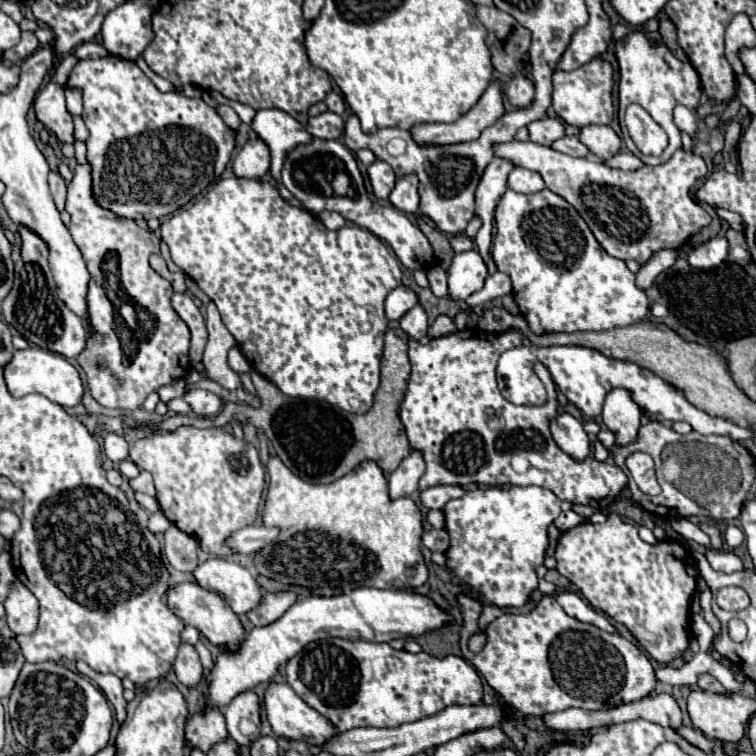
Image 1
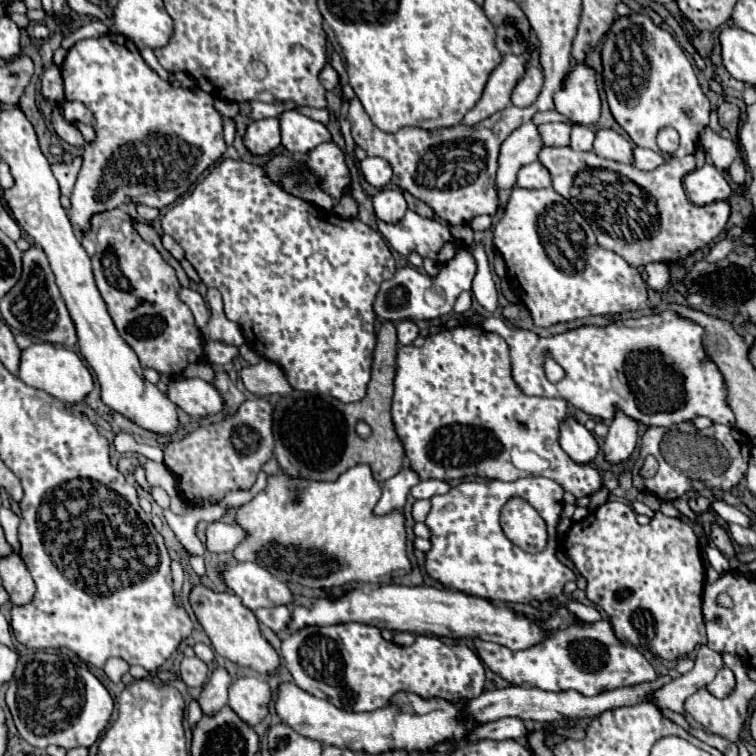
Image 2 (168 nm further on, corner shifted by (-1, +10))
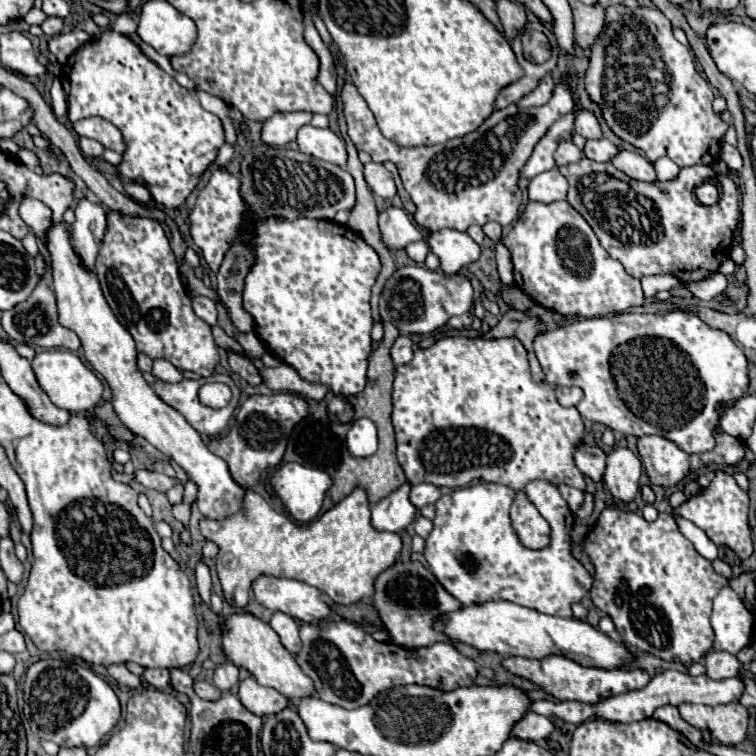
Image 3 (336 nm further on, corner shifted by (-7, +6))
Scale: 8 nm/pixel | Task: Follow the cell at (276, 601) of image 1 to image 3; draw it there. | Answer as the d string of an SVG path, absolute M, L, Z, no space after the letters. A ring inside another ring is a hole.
M276 612L272 616L272 620L270 620L270 626L280 636L280 642L284 644L286 650L290 650L292 654L298 654L300 652L302 642L300 642L300 636L298 636L298 624L294 622L292 616L282 614L282 612Z

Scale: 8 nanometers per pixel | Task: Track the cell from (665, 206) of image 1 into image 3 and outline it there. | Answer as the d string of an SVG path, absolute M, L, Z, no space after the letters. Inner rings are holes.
M582 158L576 164L568 164L558 168L562 176L566 176L570 190L568 190L568 202L584 216L584 220L592 226L596 232L600 244L610 252L612 258L616 258L624 270L634 278L654 276L654 274L672 274L682 282L698 282L710 278L720 264L730 256L730 244L732 234L740 222L740 196L738 188L732 182L730 176L722 176L714 172L710 166L688 166L680 170L680 176L670 182L638 182L628 178L624 172L616 170L610 162L596 164L588 158ZM692 182L716 182L720 188L718 202L714 206L704 206L696 202L696 196L692 198L692 192L696 190Z

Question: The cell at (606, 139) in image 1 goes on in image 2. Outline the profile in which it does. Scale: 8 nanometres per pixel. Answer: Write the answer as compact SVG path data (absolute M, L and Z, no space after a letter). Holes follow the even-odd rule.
M600 128L596 132L594 152L602 158L610 158L616 162L624 162L624 164L632 162L630 142L622 134L618 134L616 130L610 130L610 128Z

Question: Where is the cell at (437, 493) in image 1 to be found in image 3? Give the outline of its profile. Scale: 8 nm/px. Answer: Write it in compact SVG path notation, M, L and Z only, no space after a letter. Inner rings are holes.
M418 484L418 486L412 486L412 490L410 490L410 502L416 508L422 508L426 504L434 504L440 496L442 494L434 484Z

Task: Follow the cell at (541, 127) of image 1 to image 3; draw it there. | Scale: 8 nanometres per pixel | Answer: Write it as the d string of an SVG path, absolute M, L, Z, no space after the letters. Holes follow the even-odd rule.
M562 142L554 154L554 160L556 160L556 166L566 166L566 164L574 164L582 158L580 150L576 148L574 142Z

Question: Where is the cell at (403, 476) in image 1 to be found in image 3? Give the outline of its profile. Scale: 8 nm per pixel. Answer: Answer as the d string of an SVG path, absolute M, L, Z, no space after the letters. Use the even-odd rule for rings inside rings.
M404 484L372 506L372 526L376 530L400 532L416 518L416 508L408 500L408 492L410 484Z

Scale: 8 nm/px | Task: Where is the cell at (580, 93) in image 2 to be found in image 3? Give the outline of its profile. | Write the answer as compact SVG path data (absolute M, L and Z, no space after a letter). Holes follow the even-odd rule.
M576 110L576 134L584 136L586 140L598 140L602 138L600 124L592 112Z

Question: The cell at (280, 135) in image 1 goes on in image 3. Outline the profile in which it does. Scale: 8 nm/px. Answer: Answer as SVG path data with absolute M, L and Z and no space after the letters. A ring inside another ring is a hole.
M304 126L298 132L298 148L308 154L314 156L318 160L326 160L338 166L346 166L346 146L344 140L340 136L336 136L330 128L314 128L314 126Z

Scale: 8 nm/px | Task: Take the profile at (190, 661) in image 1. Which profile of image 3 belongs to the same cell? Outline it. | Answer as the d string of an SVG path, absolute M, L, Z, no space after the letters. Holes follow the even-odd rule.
M194 682L194 692L202 698L202 700L218 700L222 696L222 692L218 692L218 688L214 688L214 684L208 682Z

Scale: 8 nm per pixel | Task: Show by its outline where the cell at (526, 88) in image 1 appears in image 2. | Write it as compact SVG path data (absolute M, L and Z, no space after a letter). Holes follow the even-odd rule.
M528 66L524 76L518 80L516 88L512 90L512 104L524 108L530 106L542 90L542 72L534 66Z

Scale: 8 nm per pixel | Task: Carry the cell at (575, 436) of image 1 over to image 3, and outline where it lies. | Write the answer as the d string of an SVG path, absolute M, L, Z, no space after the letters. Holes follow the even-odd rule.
M578 444L574 450L574 462L580 468L580 472L594 482L600 482L606 468L606 454L598 446L586 446Z

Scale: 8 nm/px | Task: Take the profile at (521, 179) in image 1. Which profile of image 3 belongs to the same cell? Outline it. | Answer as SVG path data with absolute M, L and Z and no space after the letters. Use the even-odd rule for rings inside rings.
M558 168L534 176L530 180L530 186L528 186L530 200L532 202L542 202L542 204L550 204L550 202L556 202L556 200L566 200L566 192L568 192L568 182L560 174Z

